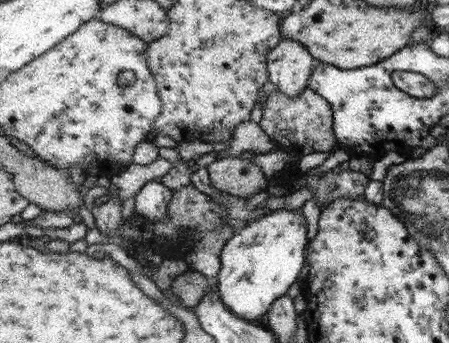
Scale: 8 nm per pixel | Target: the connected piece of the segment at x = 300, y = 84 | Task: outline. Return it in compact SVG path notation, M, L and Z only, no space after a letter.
M285 39L269 52L269 81L289 97L301 95L313 72L313 55L299 41Z

